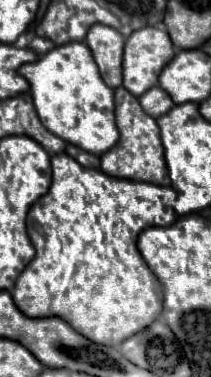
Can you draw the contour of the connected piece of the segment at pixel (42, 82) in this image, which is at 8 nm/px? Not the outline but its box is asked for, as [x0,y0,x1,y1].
[19,42,119,154]

